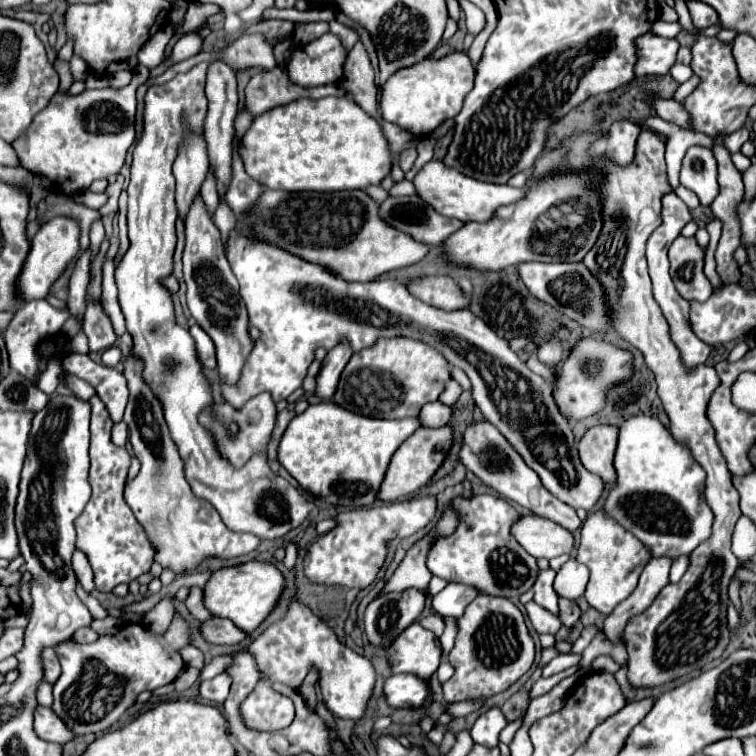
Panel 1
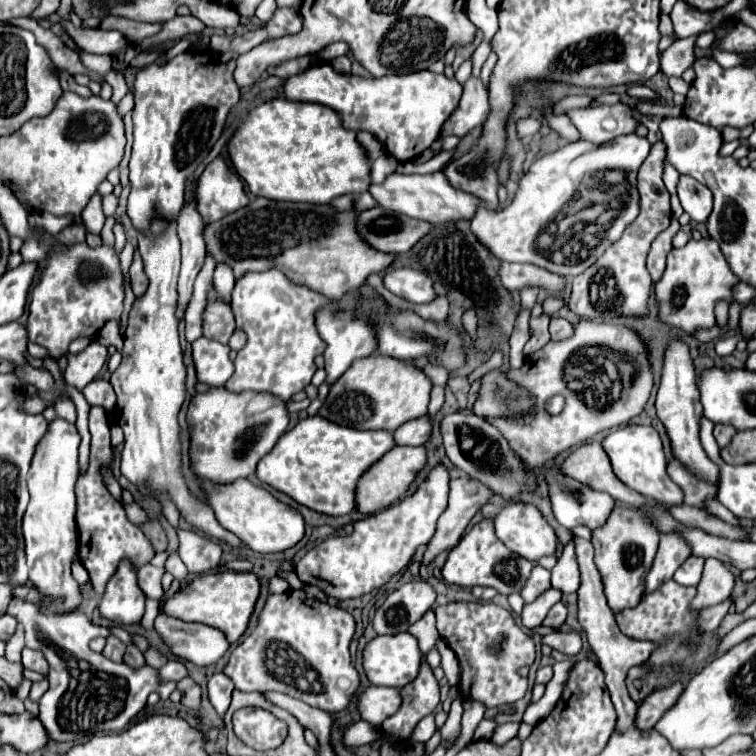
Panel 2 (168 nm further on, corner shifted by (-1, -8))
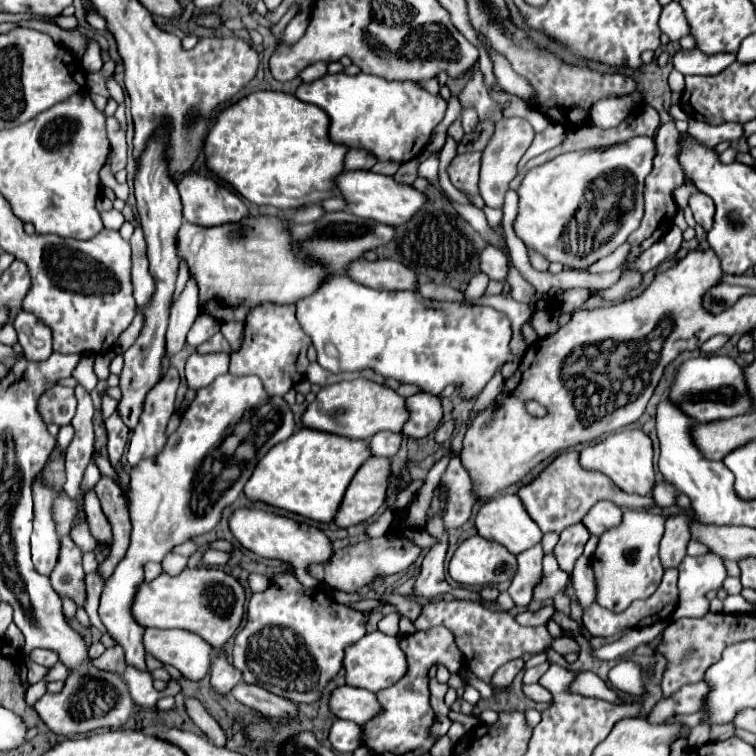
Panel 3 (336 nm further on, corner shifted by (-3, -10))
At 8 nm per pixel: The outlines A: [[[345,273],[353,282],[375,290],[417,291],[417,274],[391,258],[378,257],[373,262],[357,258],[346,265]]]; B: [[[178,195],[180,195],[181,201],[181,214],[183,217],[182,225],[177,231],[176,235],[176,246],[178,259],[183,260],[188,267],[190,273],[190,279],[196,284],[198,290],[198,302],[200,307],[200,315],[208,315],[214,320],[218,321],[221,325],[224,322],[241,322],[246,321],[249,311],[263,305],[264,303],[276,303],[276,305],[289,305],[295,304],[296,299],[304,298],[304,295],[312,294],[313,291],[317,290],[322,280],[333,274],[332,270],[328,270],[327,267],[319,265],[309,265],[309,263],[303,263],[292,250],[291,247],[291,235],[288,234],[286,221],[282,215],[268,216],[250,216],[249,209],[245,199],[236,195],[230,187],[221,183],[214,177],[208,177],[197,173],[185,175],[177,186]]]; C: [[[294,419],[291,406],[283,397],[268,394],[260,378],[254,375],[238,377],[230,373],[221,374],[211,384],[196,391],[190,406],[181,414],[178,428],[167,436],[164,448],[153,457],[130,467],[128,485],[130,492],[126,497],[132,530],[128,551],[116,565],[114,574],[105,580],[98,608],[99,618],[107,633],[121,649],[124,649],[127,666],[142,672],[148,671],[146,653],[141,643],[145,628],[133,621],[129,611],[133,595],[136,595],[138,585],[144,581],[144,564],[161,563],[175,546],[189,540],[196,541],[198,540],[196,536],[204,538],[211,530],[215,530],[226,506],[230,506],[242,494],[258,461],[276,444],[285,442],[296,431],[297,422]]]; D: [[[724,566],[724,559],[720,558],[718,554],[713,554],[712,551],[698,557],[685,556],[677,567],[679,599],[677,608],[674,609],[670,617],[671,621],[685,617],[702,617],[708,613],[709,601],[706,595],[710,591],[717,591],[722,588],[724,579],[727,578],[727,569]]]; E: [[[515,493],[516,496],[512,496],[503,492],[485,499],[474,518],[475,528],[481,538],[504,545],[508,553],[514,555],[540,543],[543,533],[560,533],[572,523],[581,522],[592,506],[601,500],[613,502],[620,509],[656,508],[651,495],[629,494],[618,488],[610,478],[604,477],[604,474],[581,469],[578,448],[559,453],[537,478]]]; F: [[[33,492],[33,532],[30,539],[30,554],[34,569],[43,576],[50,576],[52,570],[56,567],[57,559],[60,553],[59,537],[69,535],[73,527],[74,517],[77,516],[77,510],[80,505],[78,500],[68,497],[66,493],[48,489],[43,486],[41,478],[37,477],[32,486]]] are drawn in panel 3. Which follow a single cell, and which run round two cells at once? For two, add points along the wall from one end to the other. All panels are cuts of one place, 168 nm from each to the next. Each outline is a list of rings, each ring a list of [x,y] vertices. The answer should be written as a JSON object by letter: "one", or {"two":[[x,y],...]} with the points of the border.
{"A":"one","B":{"two":[[248,214],[240,221],[213,226],[203,226],[183,221]]},"C":"one","D":"one","E":{"two":[[517,496],[527,515],[543,532]]},"F":{"two":[[60,493],[51,503],[51,515],[58,537]]}}

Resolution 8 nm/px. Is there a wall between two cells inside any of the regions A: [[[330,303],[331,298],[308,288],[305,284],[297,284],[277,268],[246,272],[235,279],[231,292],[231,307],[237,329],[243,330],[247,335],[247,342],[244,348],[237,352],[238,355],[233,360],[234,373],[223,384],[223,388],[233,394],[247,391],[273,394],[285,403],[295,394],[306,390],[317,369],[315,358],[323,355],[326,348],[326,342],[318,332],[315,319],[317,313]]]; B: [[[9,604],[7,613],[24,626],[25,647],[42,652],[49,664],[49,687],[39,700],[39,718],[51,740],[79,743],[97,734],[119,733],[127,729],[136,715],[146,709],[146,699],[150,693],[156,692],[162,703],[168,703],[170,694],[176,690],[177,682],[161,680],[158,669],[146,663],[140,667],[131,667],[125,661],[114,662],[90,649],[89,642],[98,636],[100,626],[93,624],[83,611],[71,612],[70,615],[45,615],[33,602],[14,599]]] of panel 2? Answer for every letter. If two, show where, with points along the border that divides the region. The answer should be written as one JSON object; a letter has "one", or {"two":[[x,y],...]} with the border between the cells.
{"A":"one","B":"one"}

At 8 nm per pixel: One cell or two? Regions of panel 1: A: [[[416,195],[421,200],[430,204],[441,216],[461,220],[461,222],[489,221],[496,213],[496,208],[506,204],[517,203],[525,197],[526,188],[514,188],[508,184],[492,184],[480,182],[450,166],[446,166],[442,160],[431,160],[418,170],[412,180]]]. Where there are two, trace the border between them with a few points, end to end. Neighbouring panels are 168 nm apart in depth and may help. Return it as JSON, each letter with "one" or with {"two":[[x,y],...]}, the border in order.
{"A":"one"}

